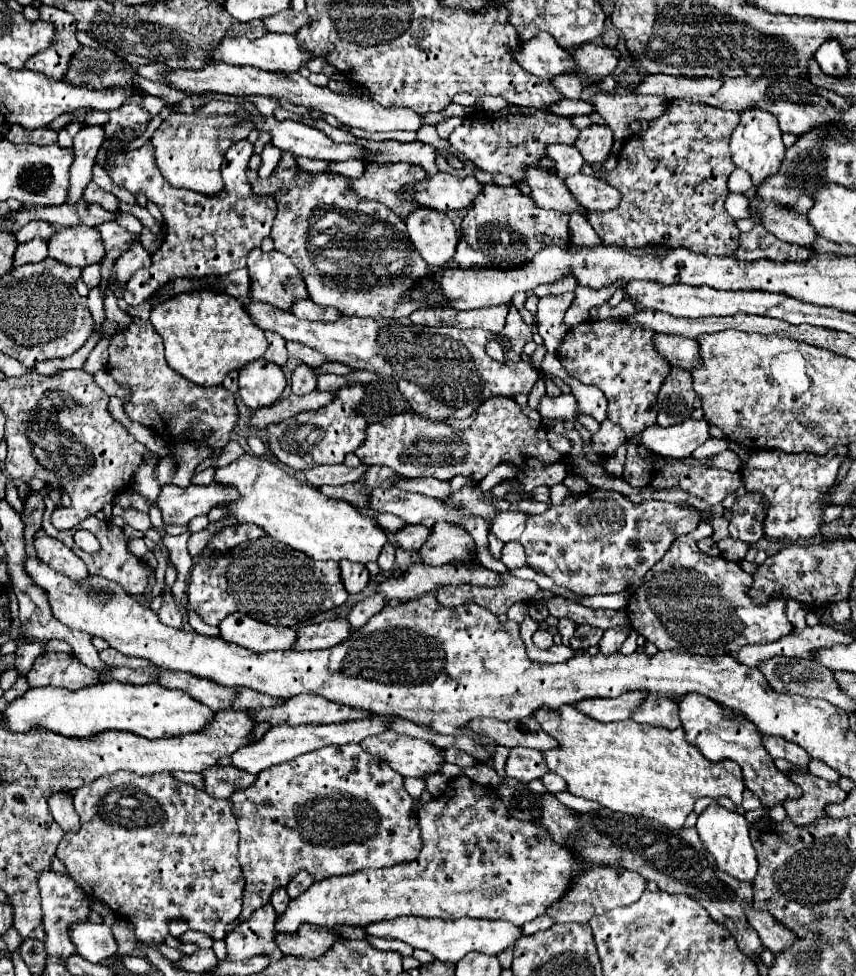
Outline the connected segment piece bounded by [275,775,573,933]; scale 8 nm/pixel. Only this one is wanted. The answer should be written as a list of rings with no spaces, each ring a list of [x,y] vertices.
[[[465,775],[453,777],[439,797],[423,803],[417,817],[423,849],[415,861],[393,865],[391,869],[365,869],[363,873],[317,881],[289,903],[287,911],[277,919],[275,931],[295,933],[301,923],[317,927],[333,927],[337,923],[365,927],[373,921],[395,919],[401,915],[421,915],[431,919],[505,919],[521,927],[543,915],[551,903],[559,901],[571,883],[571,851],[555,845],[545,829],[511,817],[495,789],[489,785],[479,785]]]

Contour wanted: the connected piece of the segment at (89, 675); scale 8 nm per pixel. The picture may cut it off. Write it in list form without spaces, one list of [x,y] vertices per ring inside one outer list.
[[[47,653],[39,655],[29,671],[31,687],[63,687],[63,689],[83,689],[95,685],[99,681],[99,673],[87,669],[81,661],[71,659],[67,653]]]

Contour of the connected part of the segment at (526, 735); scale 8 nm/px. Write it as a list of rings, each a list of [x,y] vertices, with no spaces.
[[[525,717],[525,719],[513,719],[513,721],[497,721],[497,719],[475,719],[471,721],[469,729],[493,737],[495,743],[505,745],[505,747],[531,747],[537,751],[547,751],[557,747],[557,741],[549,737],[535,717]]]

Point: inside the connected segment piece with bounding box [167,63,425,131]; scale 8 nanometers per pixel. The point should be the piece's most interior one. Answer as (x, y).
(240, 81)

